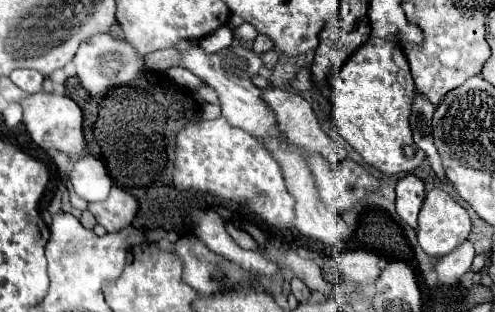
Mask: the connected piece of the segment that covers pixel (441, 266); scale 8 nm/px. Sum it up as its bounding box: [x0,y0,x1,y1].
[435,241,475,285]

